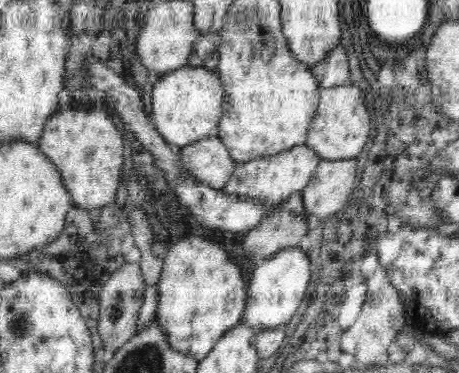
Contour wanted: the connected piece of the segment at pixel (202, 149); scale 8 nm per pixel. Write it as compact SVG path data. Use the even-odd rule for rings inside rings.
M211 135L182 147L179 160L189 174L213 188L223 189L237 162L230 156L226 145Z

